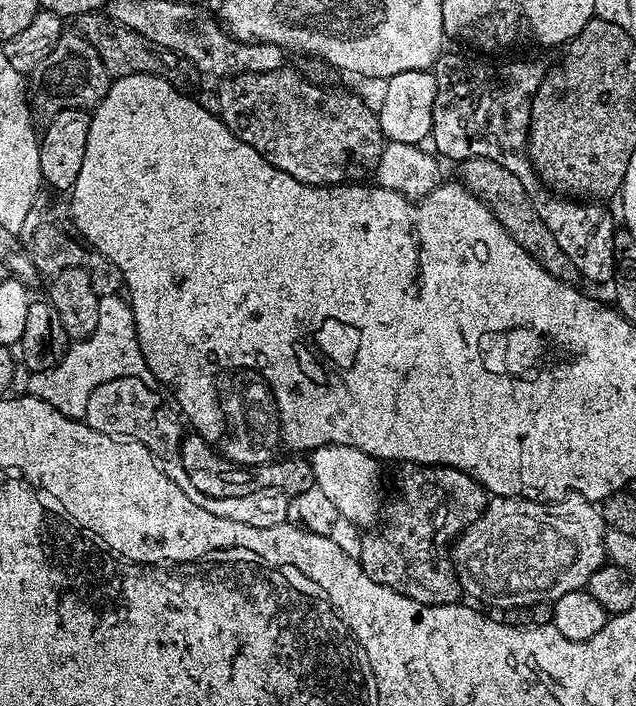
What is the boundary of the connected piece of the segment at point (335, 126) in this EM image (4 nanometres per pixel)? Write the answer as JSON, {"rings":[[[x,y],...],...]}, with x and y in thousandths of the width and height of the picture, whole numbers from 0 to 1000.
{"rings":[[[382,102],[360,108],[346,125],[343,163],[360,184],[387,207],[406,212],[425,235],[456,246],[469,258],[498,263],[520,263],[542,258],[566,258],[583,251],[594,235],[594,224],[607,203],[597,181],[593,154],[566,136],[547,130],[520,130],[476,113],[465,102]]]}

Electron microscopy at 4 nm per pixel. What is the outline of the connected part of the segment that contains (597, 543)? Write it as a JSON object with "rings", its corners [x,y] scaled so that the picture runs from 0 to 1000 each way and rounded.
{"rings":[[[896,701],[885,708],[851,711],[808,703],[769,707],[761,727],[717,761],[708,776],[711,799],[731,846],[744,844],[780,861],[824,861],[829,856],[873,853],[884,841],[910,839],[928,813],[953,796],[950,755],[953,744],[945,721],[920,703]]]}

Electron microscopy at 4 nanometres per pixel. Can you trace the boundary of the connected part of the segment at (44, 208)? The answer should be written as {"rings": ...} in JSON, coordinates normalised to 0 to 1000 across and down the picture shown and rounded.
{"rings":[[[64,280],[53,292],[47,292],[47,303],[31,322],[28,339],[36,357],[57,378],[58,387],[86,388],[105,380],[127,380],[142,388],[142,405],[148,405],[148,416],[154,421],[184,418],[195,408],[192,382],[167,365],[148,347],[134,340],[113,313],[113,303],[105,288],[86,289],[85,285]]]}

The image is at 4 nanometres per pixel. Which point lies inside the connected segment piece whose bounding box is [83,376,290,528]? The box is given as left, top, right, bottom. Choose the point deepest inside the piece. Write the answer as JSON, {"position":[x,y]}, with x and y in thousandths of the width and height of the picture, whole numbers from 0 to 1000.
{"position":[195,576]}

